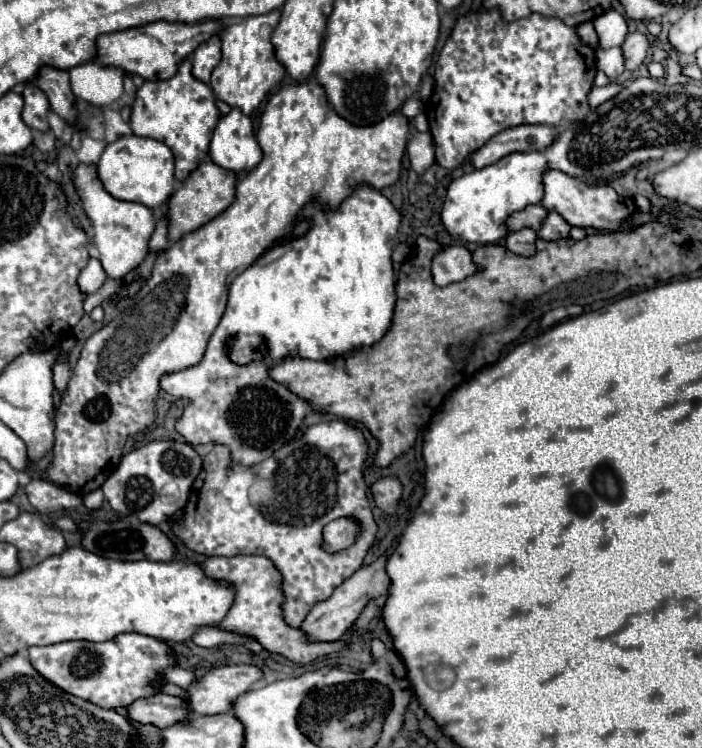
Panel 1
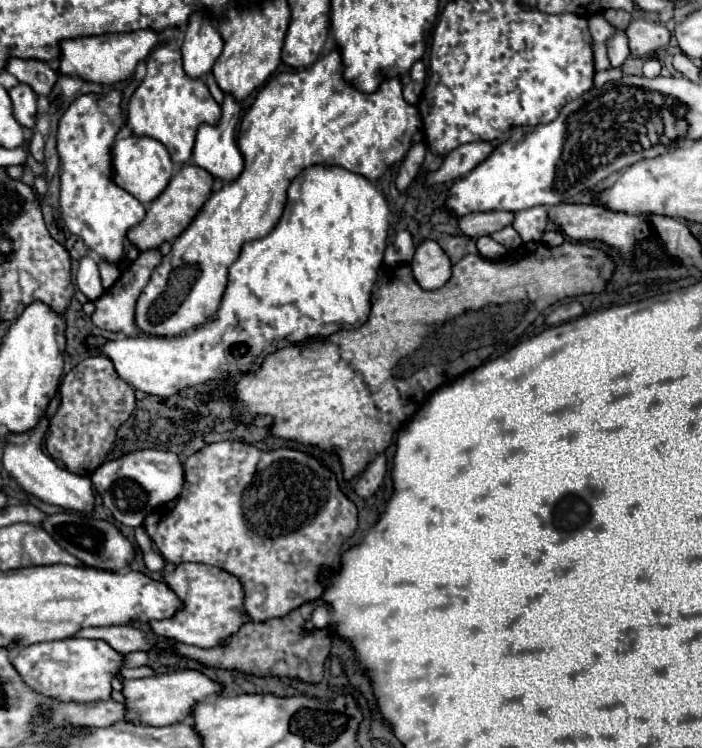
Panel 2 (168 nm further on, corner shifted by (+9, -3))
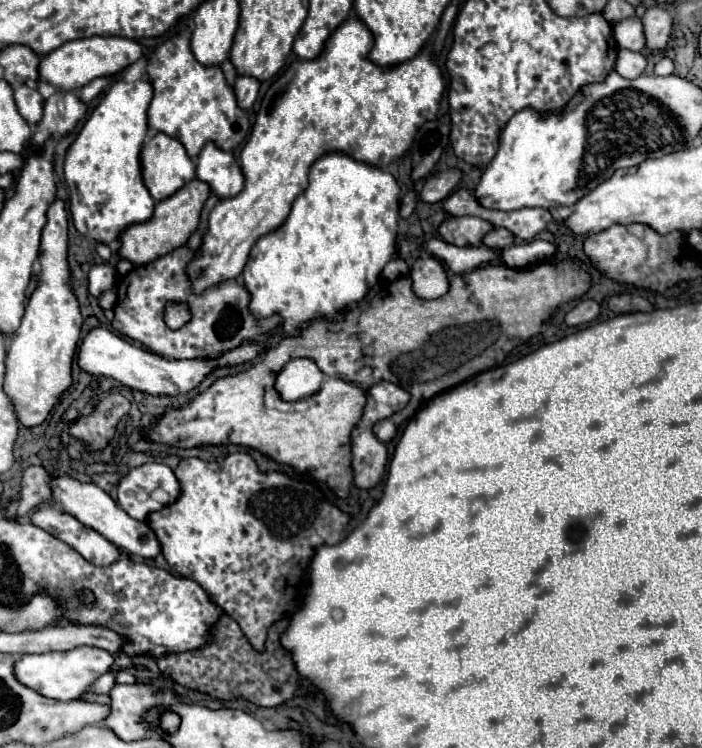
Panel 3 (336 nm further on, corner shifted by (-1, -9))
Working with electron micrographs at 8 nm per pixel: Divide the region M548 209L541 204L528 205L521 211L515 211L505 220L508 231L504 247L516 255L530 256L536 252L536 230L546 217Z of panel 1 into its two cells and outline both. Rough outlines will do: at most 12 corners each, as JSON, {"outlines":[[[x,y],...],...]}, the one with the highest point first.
{"outlines":[[[528,205],[505,220],[508,232],[541,227],[548,209]],[[536,230],[508,232],[504,247],[516,255],[536,252]]]}

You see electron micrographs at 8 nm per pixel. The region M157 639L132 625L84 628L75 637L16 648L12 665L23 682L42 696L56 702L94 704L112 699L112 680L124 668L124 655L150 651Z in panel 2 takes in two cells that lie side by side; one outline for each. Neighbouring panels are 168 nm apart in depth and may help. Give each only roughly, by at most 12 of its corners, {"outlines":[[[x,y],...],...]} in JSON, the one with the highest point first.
{"outlines":[[[132,625],[84,628],[75,637],[104,640],[121,655],[155,648]],[[72,637],[19,647],[23,682],[62,703],[112,699],[124,655]]]}

